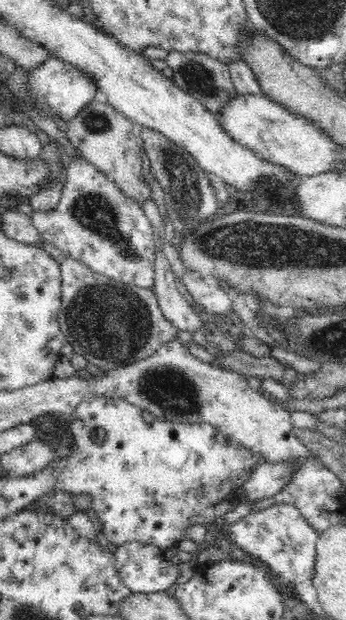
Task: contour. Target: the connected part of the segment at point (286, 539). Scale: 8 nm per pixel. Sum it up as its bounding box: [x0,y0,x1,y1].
[227,503,319,584]

